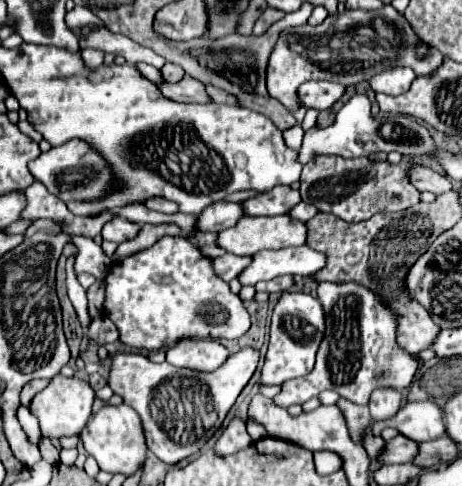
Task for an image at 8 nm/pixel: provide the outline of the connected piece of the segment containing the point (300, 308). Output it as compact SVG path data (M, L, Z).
M286 292L272 312L270 344L262 368L260 382L280 384L290 378L308 374L314 368L314 358L324 336L324 312L318 298L304 292Z

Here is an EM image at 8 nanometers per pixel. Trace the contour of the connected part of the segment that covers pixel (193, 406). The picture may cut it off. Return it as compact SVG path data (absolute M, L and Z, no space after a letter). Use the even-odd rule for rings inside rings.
M244 348L236 354L230 354L230 358L214 372L194 372L170 366L168 362L156 364L142 354L114 354L108 384L116 394L124 398L124 404L132 406L138 412L148 448L160 460L176 464L182 458L196 454L202 444L216 432L216 428L222 426L228 410L234 406L238 394L252 378L258 360L258 350ZM156 398L158 418L156 414L152 414L152 404L156 402Z

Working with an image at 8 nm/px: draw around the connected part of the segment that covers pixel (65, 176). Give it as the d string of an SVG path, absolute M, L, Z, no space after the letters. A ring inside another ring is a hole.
M70 140L62 146L56 146L48 152L42 152L36 160L30 162L30 172L34 178L38 178L52 194L56 194L62 202L98 202L98 198L106 198L106 194L112 194L114 190L120 190L114 180L110 164L104 160L104 156L92 148L86 140Z

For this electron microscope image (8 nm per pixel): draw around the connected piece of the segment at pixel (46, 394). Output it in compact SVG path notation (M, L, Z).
M58 374L50 380L50 384L44 390L40 390L32 398L29 409L38 418L42 436L46 436L50 440L58 440L62 436L80 434L80 430L84 428L84 424L88 422L88 418L92 414L92 402L94 402L94 390L90 388L88 382L84 382L80 378L64 378Z

